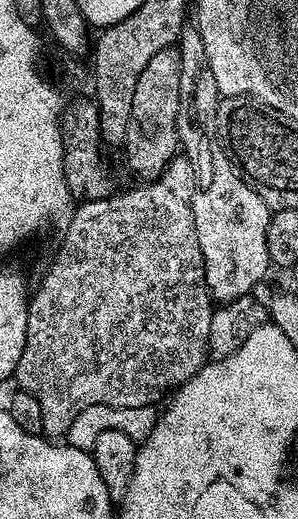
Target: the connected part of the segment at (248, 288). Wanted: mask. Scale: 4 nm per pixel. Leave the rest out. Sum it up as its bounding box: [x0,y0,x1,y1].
[176,27,272,303]

